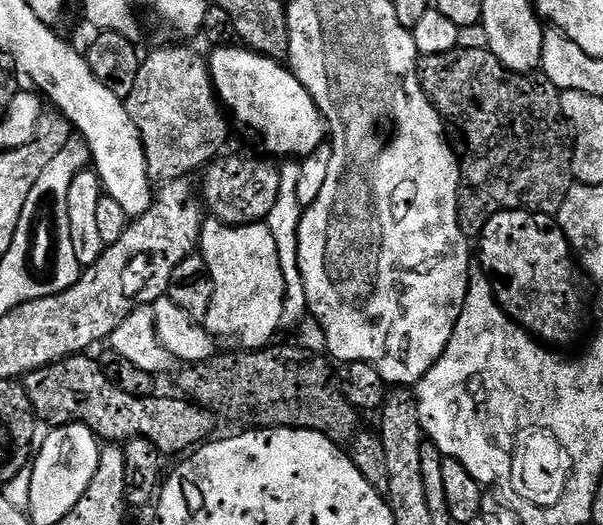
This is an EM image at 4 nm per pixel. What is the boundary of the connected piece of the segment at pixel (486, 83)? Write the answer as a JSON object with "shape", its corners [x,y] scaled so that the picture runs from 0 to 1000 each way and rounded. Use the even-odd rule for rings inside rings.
{"shape":[[[758,88],[740,103],[725,107],[705,107],[695,124],[693,135],[697,150],[703,162],[703,177],[710,190],[725,210],[730,211],[730,223],[738,238],[751,253],[763,257],[763,274],[769,280],[769,297],[761,299],[763,307],[763,429],[768,430],[771,444],[793,446],[806,430],[806,423],[819,408],[839,404],[844,400],[861,400],[864,404],[886,404],[891,408],[922,408],[927,406],[932,385],[939,385],[939,370],[952,354],[949,339],[949,278],[945,272],[945,238],[935,225],[935,211],[929,200],[930,170],[907,156],[897,160],[882,160],[881,143],[856,141],[844,137],[836,130],[833,118],[819,107],[816,99],[803,88],[794,91],[769,91]]]}

